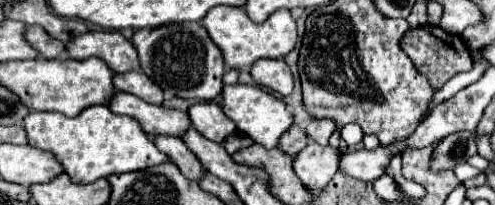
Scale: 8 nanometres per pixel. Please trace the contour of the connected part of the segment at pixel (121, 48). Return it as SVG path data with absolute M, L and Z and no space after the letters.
M87 32L67 44L67 52L75 60L91 56L101 58L113 72L141 70L135 46L121 32Z

